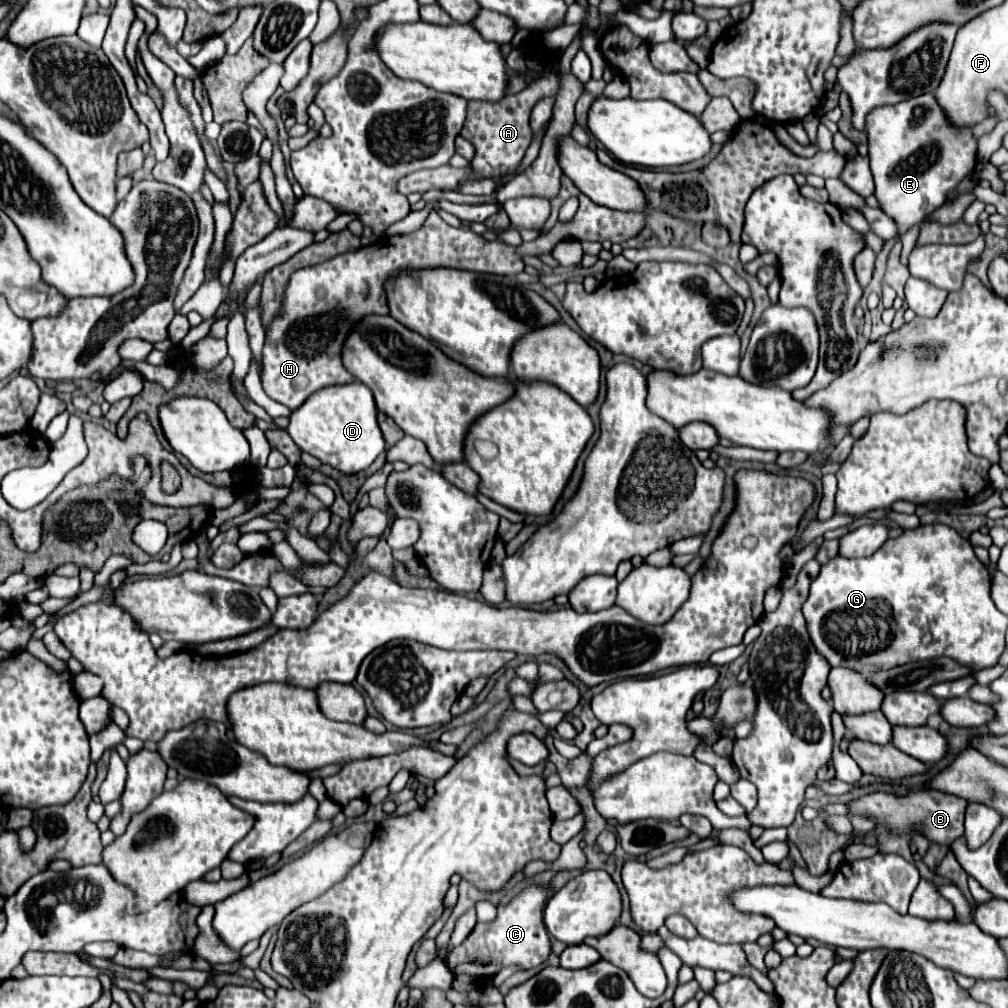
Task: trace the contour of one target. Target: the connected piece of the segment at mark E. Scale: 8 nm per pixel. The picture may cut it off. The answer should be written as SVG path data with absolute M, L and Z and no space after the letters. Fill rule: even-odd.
M933 93L897 105L881 105L865 119L871 171L875 177L873 195L877 197L881 211L895 221L899 229L897 237L901 237L939 209L945 203L947 193L973 171L977 141L973 139L971 129L955 131L949 125Z

